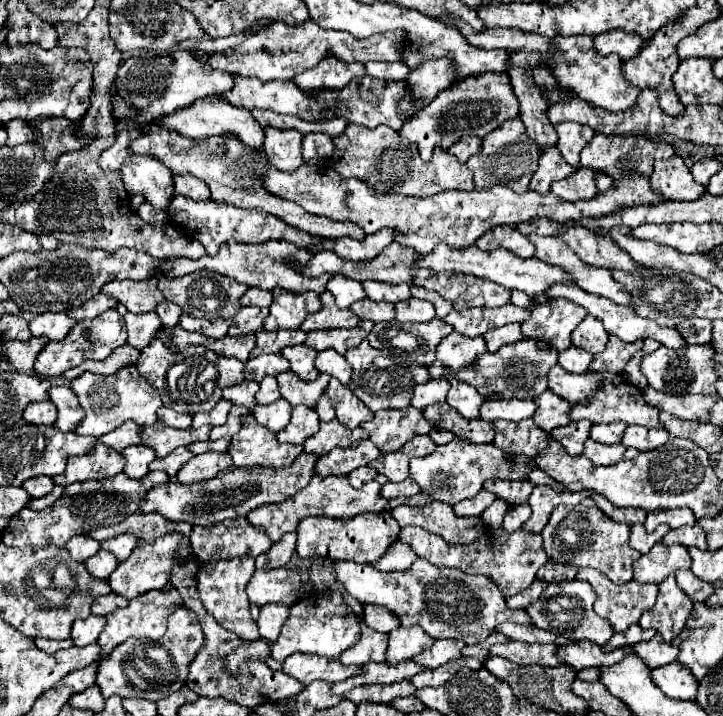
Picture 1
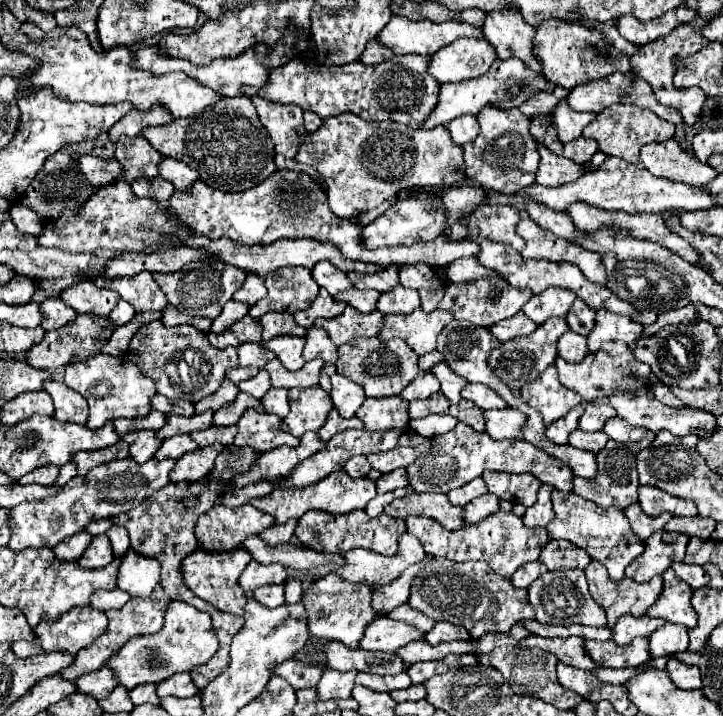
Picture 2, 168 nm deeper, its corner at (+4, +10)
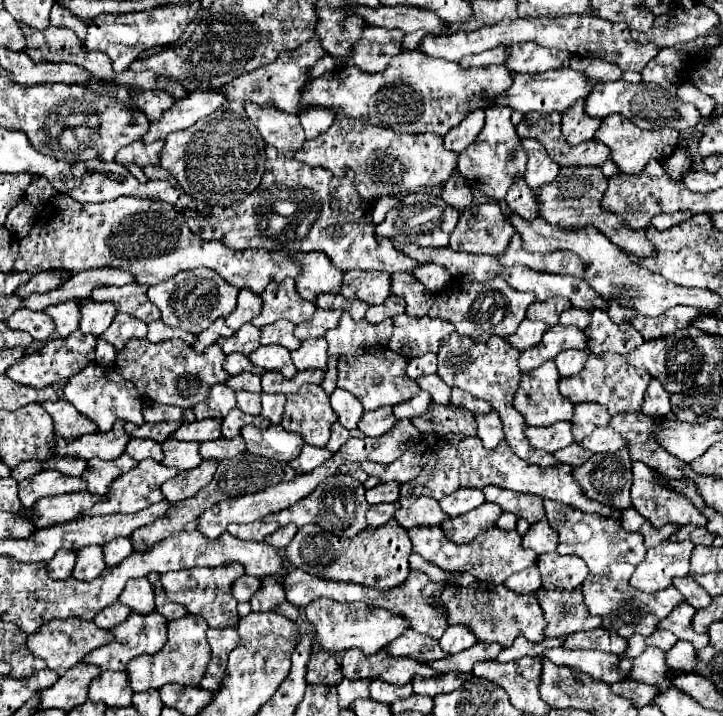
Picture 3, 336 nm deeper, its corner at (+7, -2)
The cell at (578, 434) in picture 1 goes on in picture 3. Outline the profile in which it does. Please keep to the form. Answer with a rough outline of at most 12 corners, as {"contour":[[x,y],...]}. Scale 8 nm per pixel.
{"contour":[[571,422],[527,426],[533,448],[557,452],[573,442]]}

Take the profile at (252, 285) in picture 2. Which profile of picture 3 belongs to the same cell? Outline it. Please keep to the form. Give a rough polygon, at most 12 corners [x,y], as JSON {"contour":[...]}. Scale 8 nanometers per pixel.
{"contour":[[241,290],[237,308],[225,318],[231,330],[239,330],[261,312],[261,296]]}

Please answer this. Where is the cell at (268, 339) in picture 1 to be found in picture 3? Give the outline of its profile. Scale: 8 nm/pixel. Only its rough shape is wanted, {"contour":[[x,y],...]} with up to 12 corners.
{"contour":[[277,320],[261,332],[261,344],[299,348],[293,336],[295,324]]}

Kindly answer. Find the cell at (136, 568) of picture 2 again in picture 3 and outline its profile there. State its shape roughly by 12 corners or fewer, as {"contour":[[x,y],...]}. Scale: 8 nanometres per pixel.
{"contour":[[131,580],[119,602],[137,614],[155,610],[149,580]]}

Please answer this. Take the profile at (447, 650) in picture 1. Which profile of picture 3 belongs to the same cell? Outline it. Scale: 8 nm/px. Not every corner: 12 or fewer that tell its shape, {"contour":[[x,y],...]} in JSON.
{"contour":[[463,624],[449,626],[439,640],[445,652],[455,654],[477,642]]}

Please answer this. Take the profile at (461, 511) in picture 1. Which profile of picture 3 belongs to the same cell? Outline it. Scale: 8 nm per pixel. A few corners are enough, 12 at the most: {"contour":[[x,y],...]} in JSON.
{"contour":[[461,488],[439,500],[455,518],[485,502],[483,492]]}

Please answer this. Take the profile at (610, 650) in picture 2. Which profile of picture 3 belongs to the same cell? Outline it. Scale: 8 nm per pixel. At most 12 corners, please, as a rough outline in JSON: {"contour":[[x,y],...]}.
{"contour":[[647,648],[637,660],[621,656],[621,670],[665,692],[683,670],[669,668],[665,652]]}

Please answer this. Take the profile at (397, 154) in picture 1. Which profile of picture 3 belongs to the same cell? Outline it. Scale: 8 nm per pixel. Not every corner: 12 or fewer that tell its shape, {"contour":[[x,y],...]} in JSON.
{"contour":[[337,118],[295,158],[353,170],[365,200],[449,180],[437,134]]}

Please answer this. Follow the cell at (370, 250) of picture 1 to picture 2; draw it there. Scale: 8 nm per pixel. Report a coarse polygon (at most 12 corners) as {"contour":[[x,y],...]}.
{"contour":[[428,194],[396,202],[362,228],[368,250],[432,240],[444,210]]}

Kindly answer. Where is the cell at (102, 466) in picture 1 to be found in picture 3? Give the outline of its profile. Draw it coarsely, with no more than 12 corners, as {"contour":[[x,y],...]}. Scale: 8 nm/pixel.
{"contour":[[127,452],[117,460],[89,460],[83,480],[89,492],[107,494],[109,484],[137,466]]}

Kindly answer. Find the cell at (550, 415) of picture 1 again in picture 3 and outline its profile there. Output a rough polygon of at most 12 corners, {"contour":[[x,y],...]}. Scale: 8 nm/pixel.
{"contour":[[555,360],[521,376],[513,404],[529,426],[573,418]]}

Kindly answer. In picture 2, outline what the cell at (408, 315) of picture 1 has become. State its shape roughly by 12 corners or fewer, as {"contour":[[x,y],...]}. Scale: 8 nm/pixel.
{"contour":[[412,288],[384,292],[376,308],[384,314],[410,314],[420,306]]}

